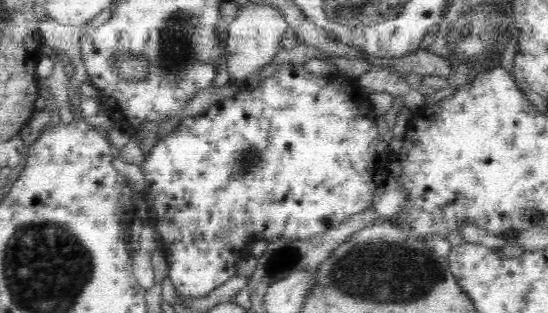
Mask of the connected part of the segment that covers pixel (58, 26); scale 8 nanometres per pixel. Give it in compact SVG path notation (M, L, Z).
M47 18L38 21L38 29L41 33L42 43L65 51L70 59L81 58L80 43L83 27L64 25L52 18Z

